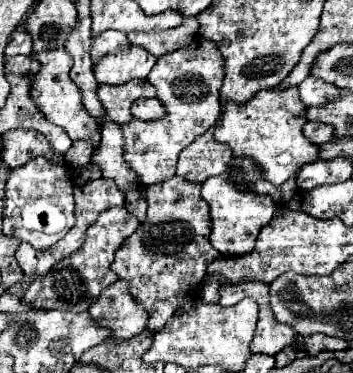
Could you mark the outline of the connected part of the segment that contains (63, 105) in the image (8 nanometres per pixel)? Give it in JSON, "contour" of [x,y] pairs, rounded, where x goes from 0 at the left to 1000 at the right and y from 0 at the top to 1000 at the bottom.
{"contour":[[[156,131],[156,137],[133,137],[116,147],[93,147],[93,153],[116,164],[116,185],[99,201],[93,228],[88,228],[88,260],[93,260],[99,282],[127,303],[127,314],[144,330],[178,340],[201,373],[258,373],[263,394],[275,394],[280,389],[280,340],[275,340],[269,319],[241,298],[241,287],[229,276],[224,239],[195,212],[195,185],[201,185],[207,164],[190,147],[190,137]]]}

